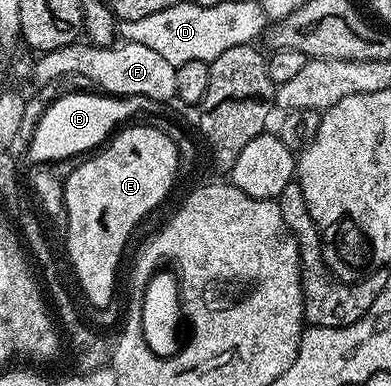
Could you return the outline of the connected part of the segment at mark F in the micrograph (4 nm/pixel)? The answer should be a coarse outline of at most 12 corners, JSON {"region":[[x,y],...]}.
{"region":[[74,43],[42,53],[37,81],[78,73],[102,94],[172,102],[177,70],[125,45]]}

